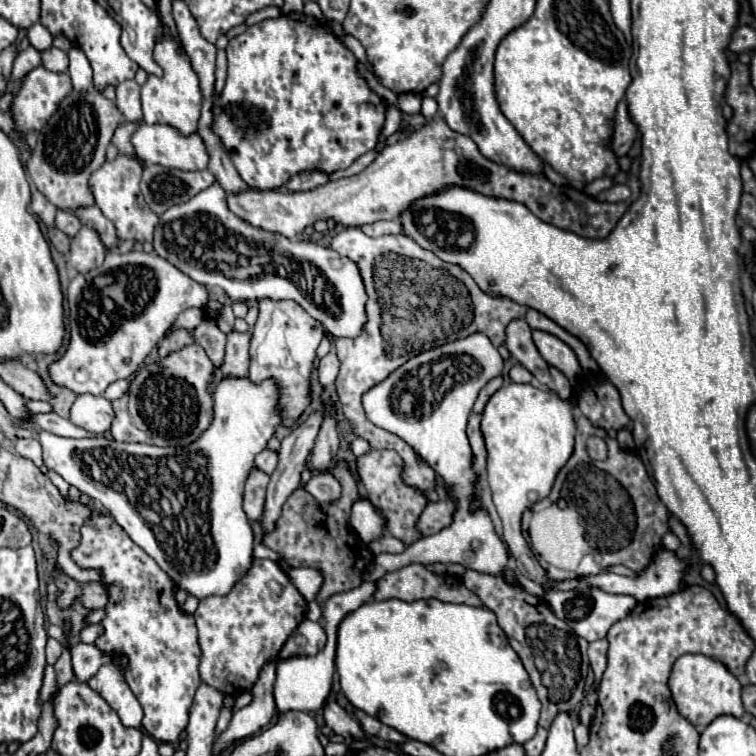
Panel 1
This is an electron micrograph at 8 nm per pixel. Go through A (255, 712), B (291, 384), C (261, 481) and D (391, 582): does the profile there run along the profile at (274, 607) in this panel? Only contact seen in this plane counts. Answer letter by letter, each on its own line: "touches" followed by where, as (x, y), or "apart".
A: touches (258, 673)
B: apart
C: apart
D: apart

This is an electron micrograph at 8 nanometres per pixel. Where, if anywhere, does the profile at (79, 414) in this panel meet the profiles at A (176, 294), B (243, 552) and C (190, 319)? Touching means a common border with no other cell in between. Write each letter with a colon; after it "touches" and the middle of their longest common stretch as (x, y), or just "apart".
A: touches (90, 393)
B: touches (100, 434)
C: apart

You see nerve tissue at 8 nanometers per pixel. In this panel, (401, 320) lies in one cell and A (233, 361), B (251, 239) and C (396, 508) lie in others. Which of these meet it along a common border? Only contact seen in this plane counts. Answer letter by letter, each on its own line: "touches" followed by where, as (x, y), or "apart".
A: apart
B: touches (364, 287)
C: touches (403, 469)

